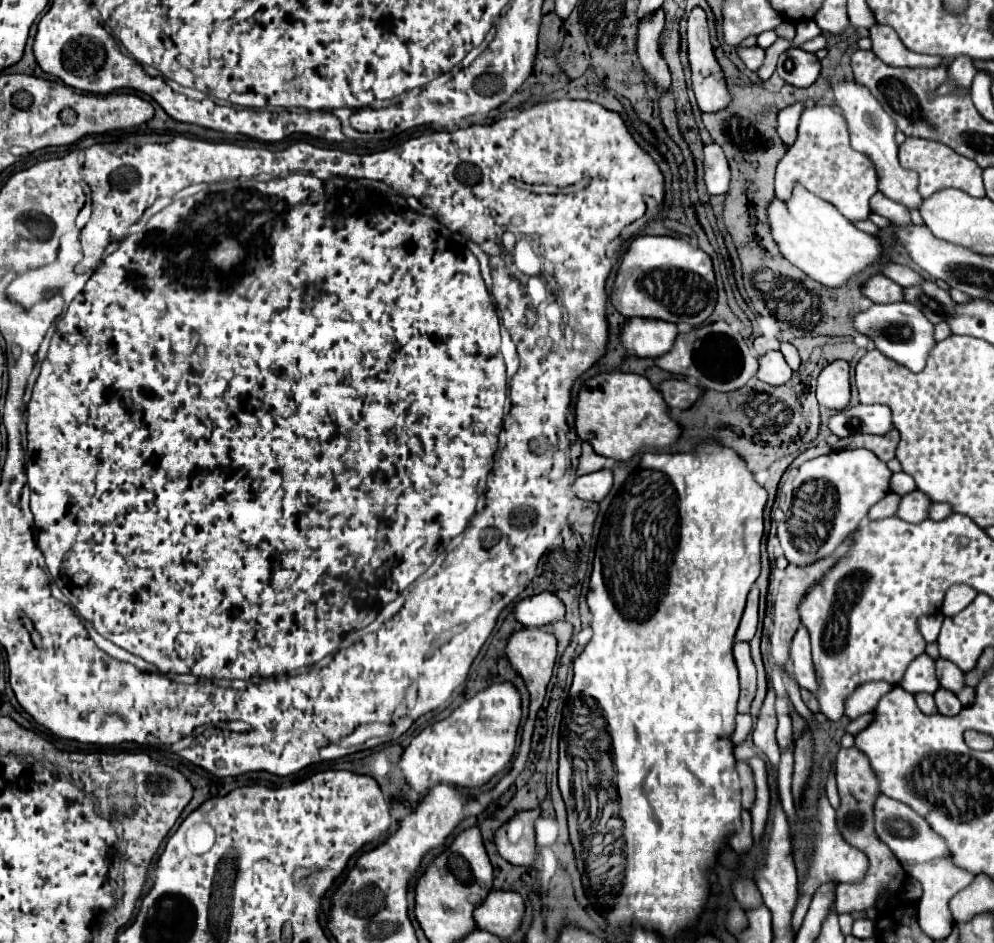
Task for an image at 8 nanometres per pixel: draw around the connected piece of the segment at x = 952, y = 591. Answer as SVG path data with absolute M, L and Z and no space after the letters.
M965 584L951 586L947 590L947 596L945 596L945 602L943 602L941 610L943 610L945 616L953 616L953 614L961 612L975 596L977 596L977 592L971 586L965 586Z

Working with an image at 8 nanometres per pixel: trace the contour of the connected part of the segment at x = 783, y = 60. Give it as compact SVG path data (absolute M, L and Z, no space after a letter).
M789 48L781 54L777 64L777 74L791 86L805 88L811 86L821 72L821 64L815 54L805 52L801 48Z

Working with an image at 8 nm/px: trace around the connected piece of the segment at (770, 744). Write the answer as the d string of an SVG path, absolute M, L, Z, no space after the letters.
M769 688L767 698L763 702L763 708L759 712L755 730L753 730L753 744L759 748L771 766L777 766L779 762L779 746L775 740L775 728L777 728L777 716L775 716L775 690Z

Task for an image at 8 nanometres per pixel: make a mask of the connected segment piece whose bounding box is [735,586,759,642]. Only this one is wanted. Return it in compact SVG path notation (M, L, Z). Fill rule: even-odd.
M753 586L749 596L747 596L747 606L745 606L745 612L743 612L743 618L741 618L741 624L737 628L737 634L735 634L735 640L745 640L749 642L757 630L757 608L759 608L759 588Z

